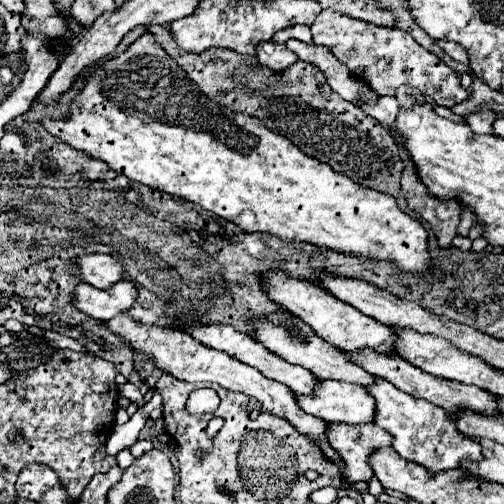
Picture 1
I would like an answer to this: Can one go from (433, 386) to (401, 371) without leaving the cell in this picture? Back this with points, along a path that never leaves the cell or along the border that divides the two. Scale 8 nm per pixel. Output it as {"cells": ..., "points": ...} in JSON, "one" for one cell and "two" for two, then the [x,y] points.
{"cells":"one","points":[[417,380]]}

